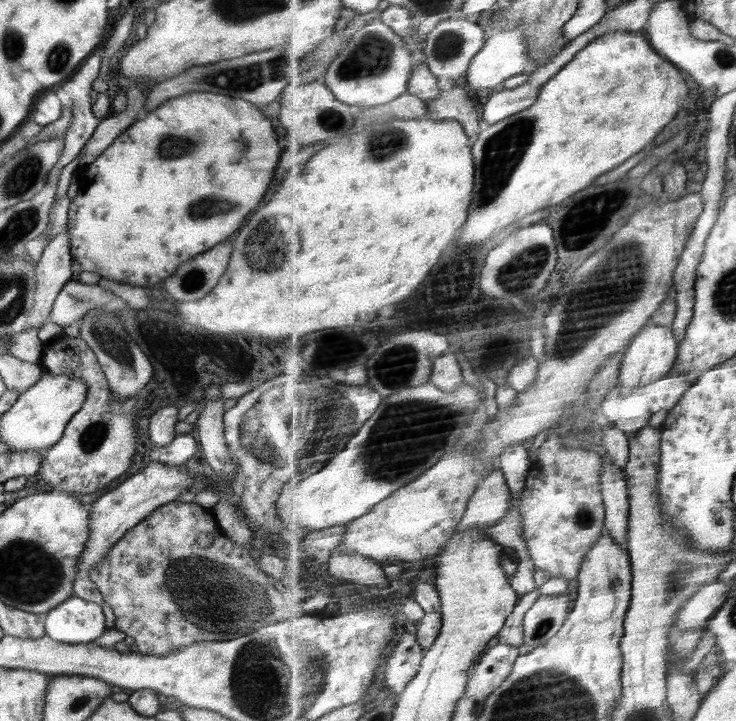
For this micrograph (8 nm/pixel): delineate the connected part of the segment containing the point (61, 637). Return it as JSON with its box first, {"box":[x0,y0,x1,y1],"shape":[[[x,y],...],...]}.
{"box":[45,595,106,644],"shape":[[[76,595],[49,610],[45,616],[46,634],[66,644],[95,642],[106,629],[101,606]]]}

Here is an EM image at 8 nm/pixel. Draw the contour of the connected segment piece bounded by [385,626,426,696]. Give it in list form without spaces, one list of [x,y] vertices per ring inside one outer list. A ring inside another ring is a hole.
[[[410,627],[400,638],[387,662],[386,684],[398,696],[409,688],[409,684],[418,677],[426,650],[419,641],[419,635]]]

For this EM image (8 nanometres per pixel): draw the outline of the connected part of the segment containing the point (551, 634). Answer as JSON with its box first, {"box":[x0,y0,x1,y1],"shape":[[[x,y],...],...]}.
{"box":[522,594,573,654],"shape":[[[566,594],[541,595],[523,619],[526,646],[522,646],[522,654],[528,654],[528,652],[536,650],[540,646],[547,645],[548,641],[552,640],[566,624],[573,603],[572,598]]]}

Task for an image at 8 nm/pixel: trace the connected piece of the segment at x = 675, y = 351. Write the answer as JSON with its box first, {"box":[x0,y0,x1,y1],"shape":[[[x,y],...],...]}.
{"box":[620,324,681,388],"shape":[[[649,324],[634,339],[630,350],[626,352],[626,358],[621,368],[620,384],[630,388],[648,386],[666,378],[674,371],[680,356],[681,344],[677,340],[676,332],[670,326],[656,326]]]}

